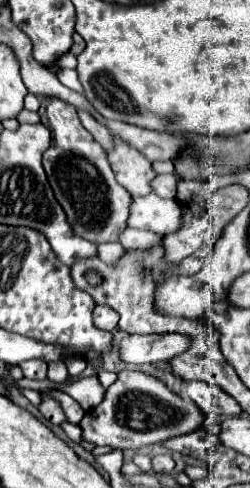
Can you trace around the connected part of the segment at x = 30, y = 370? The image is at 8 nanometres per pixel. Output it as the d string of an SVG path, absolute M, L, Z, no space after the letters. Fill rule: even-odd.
M40 359L27 360L19 366L26 378L35 380L44 380L47 378L48 364Z

